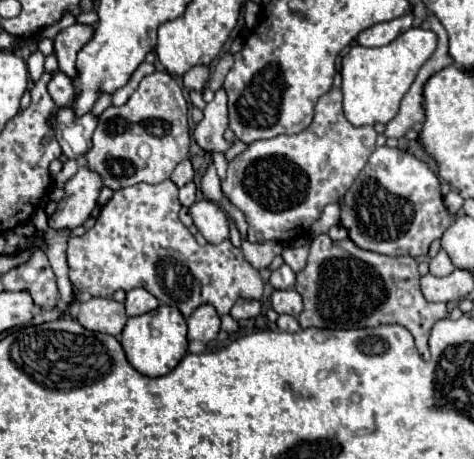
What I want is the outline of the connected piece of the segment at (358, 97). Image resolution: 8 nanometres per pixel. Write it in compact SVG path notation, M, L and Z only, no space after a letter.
M411 27L385 47L367 49L361 45L353 45L351 51L343 57L343 69L341 69L343 109L347 121L357 127L389 123L397 115L399 103L403 95L409 91L411 83L415 81L417 71L431 57L435 47L437 47L437 35L421 27Z

